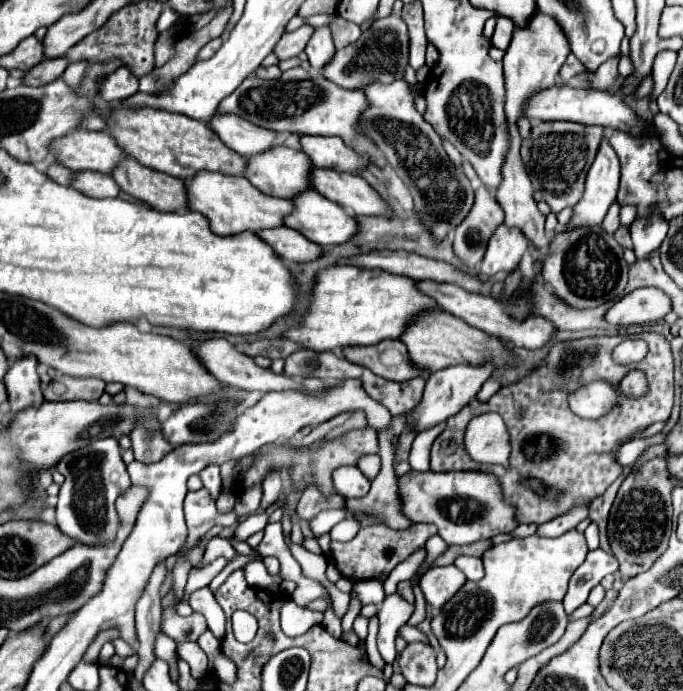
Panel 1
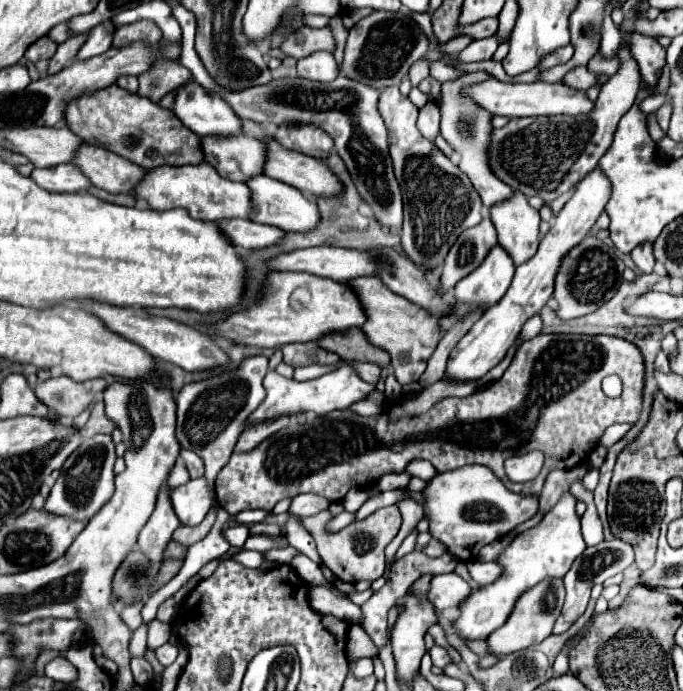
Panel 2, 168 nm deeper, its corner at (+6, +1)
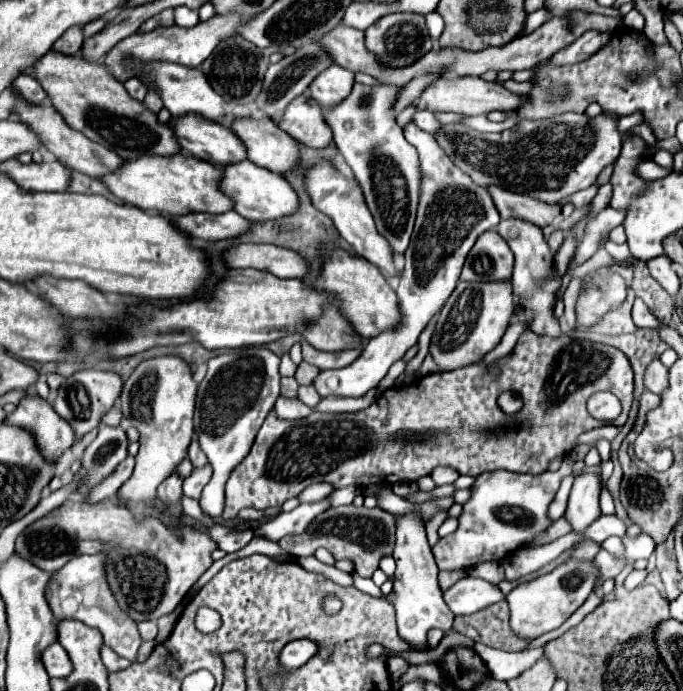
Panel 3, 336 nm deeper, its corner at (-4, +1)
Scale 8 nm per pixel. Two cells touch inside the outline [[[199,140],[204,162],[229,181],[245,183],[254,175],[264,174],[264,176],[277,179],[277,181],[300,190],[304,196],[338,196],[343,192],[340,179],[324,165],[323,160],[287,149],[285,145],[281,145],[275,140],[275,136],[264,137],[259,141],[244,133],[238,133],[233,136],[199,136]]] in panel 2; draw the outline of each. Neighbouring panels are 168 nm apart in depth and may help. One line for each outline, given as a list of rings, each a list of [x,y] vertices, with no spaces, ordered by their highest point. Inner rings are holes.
[[[244,133],[233,136],[199,136],[204,162],[229,181],[245,183],[254,175],[263,174],[264,142]]]
[[[275,136],[264,137],[261,141],[264,142],[265,146],[264,176],[290,185],[292,188],[300,190],[304,196],[338,196],[339,193],[343,192],[340,179],[324,165],[323,160],[287,149],[285,145],[281,145],[275,140]]]

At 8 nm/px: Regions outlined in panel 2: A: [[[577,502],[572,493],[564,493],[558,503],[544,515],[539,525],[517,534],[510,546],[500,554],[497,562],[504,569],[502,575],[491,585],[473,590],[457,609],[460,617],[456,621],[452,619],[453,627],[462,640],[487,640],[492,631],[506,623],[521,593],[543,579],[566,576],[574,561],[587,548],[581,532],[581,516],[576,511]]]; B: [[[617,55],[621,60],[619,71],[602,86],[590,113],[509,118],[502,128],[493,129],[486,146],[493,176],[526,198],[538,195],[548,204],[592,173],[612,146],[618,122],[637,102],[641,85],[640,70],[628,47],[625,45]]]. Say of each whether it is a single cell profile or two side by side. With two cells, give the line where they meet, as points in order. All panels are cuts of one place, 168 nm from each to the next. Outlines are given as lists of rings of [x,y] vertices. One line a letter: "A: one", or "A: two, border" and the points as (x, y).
A: one
B: one

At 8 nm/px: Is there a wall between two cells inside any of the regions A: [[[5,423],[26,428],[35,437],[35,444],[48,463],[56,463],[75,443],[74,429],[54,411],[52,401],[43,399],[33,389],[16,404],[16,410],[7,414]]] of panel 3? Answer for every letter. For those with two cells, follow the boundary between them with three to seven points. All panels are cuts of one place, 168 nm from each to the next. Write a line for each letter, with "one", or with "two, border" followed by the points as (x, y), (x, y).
A: one

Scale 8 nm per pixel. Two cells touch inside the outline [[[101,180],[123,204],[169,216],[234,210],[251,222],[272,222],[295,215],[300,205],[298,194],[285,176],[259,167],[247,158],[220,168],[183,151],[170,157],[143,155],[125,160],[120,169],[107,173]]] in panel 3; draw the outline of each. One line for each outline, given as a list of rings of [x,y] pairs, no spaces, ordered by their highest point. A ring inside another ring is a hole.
[[[183,151],[170,157],[143,155],[138,159],[125,160],[115,173],[107,173],[101,178],[123,204],[169,216],[233,211],[234,200],[223,193],[222,179],[223,168]]]
[[[246,158],[244,161],[223,168],[221,183],[223,193],[234,200],[234,211],[251,222],[275,221],[295,215],[299,211],[299,197],[285,176],[273,173],[255,165]]]

